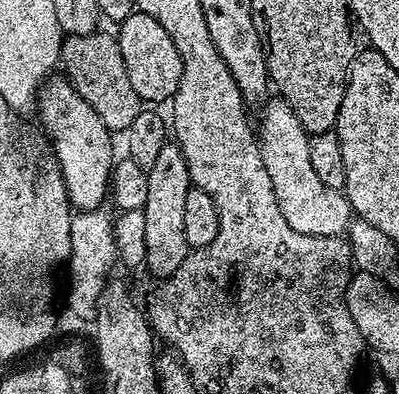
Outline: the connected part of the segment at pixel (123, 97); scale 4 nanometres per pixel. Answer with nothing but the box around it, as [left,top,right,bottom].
[60,31,144,131]

